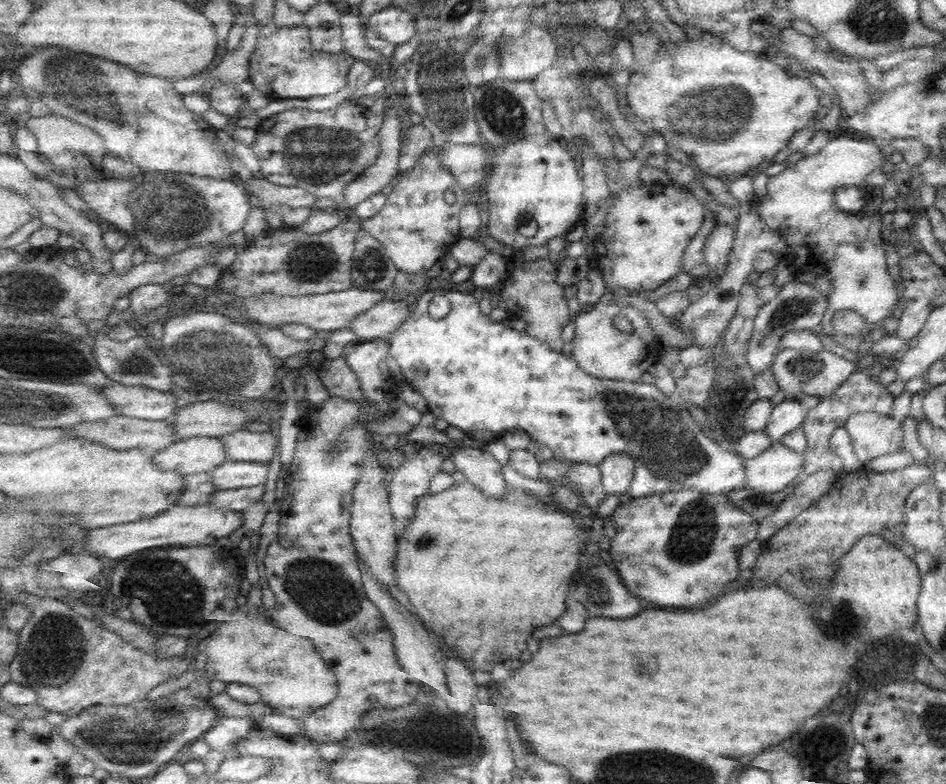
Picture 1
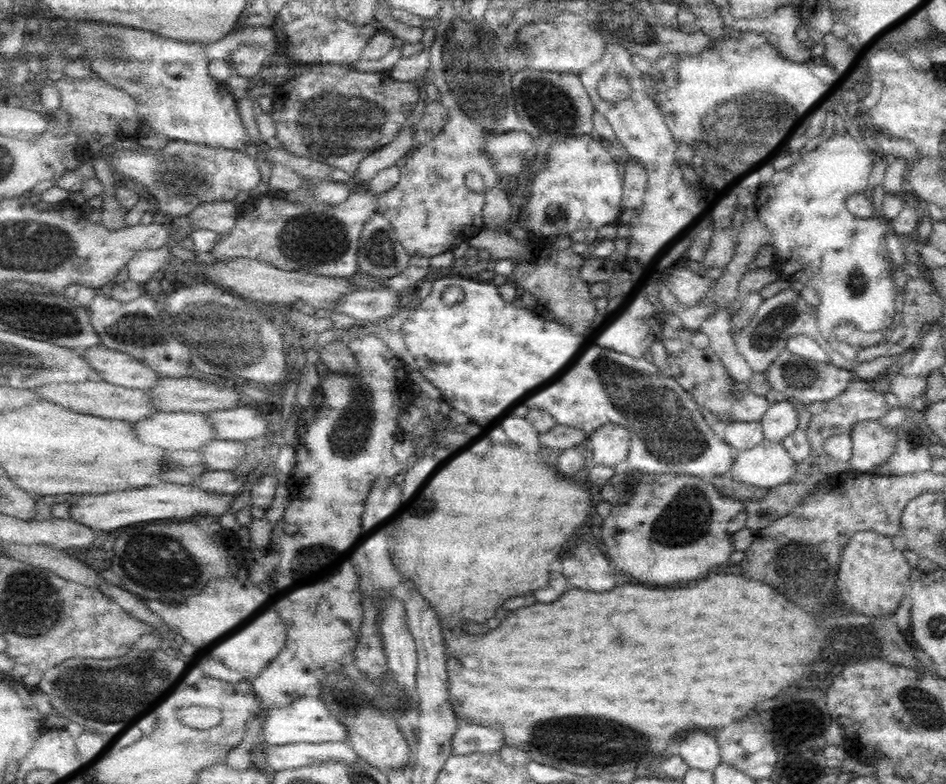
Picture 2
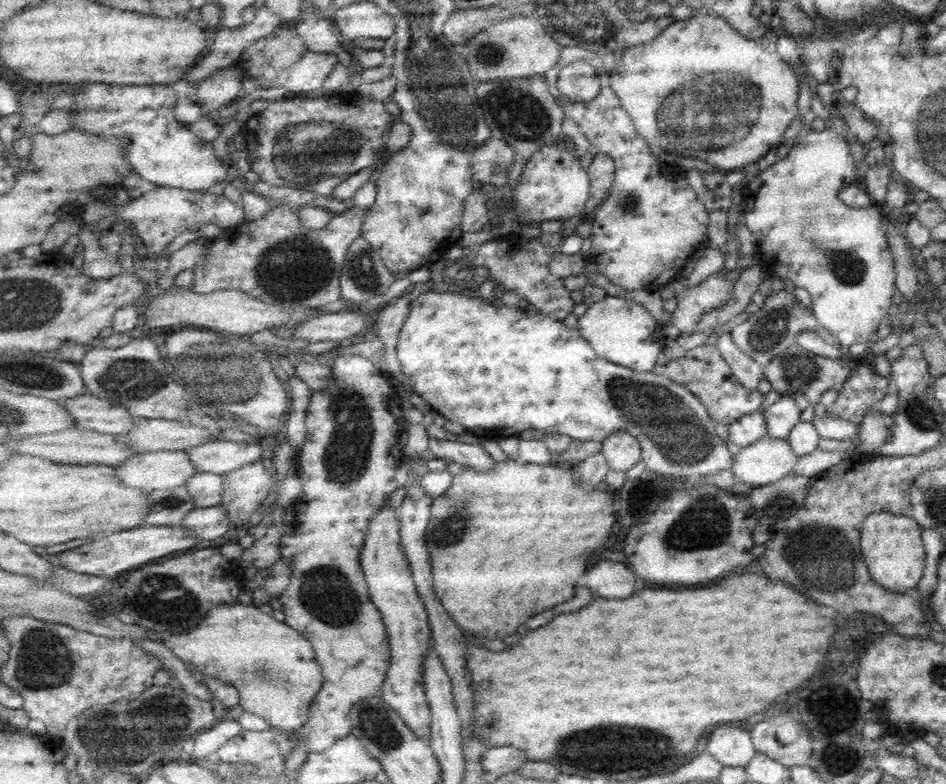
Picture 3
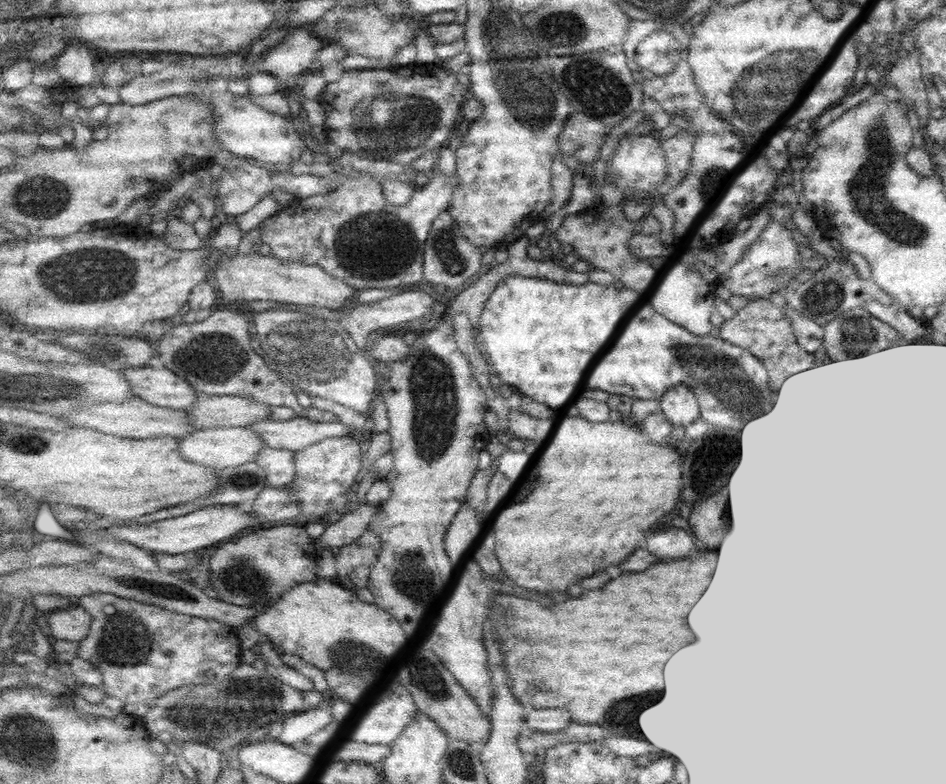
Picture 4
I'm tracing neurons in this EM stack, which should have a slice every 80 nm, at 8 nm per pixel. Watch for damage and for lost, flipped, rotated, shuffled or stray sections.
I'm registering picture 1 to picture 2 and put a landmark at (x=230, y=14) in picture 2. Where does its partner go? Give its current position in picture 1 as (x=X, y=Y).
(x=202, y=48)

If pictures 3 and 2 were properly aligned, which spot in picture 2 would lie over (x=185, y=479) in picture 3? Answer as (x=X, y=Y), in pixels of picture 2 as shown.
(x=186, y=441)

